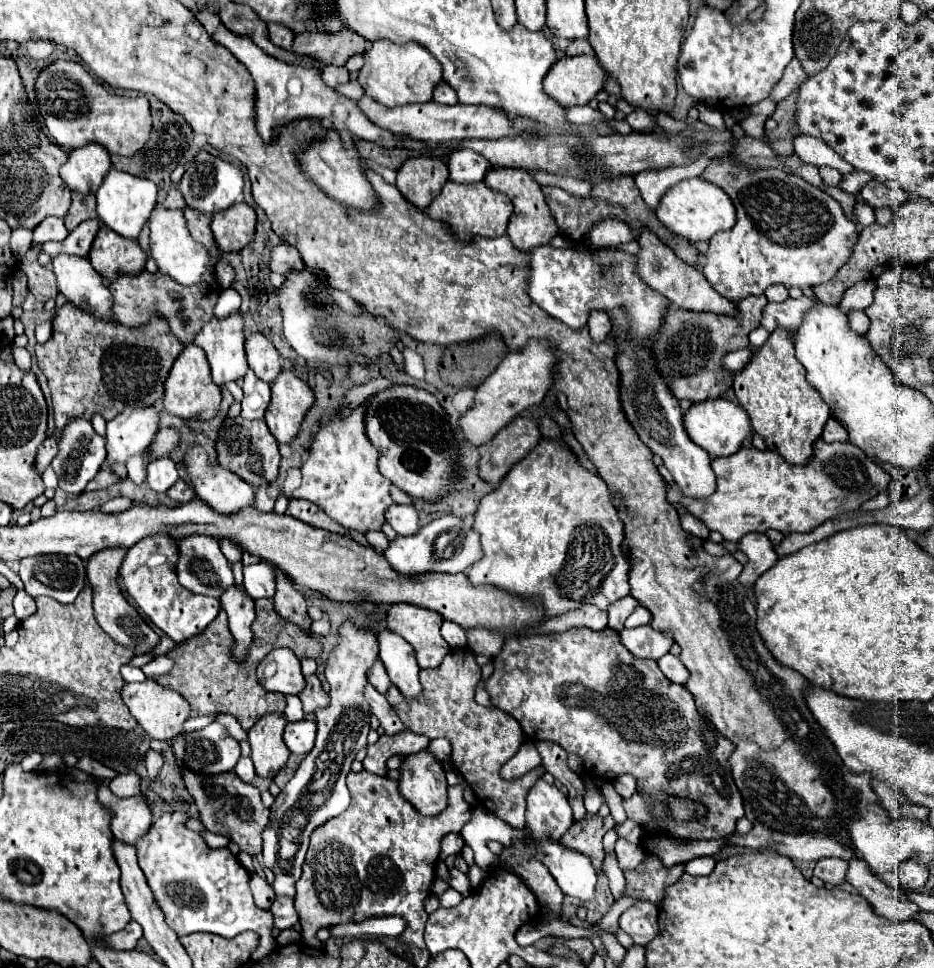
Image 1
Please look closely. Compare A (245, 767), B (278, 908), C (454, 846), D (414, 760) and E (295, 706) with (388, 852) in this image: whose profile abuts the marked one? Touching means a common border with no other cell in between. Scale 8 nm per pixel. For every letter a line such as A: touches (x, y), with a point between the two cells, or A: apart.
A: apart
B: touches (295, 908)
C: touches (441, 840)
D: touches (415, 808)
E: apart

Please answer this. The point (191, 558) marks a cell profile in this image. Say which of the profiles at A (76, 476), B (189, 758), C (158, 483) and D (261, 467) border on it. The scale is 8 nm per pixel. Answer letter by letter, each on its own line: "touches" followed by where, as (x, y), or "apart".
A: apart
B: apart
C: apart
D: apart

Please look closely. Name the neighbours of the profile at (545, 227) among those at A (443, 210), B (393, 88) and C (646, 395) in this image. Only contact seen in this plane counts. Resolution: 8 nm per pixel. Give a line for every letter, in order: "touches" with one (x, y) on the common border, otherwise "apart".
A: touches (507, 197)
B: apart
C: touches (539, 245)

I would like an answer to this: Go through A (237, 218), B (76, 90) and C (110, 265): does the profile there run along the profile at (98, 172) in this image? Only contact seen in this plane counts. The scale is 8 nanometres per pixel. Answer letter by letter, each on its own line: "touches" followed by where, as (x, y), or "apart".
A: apart
B: touches (93, 143)
C: apart

